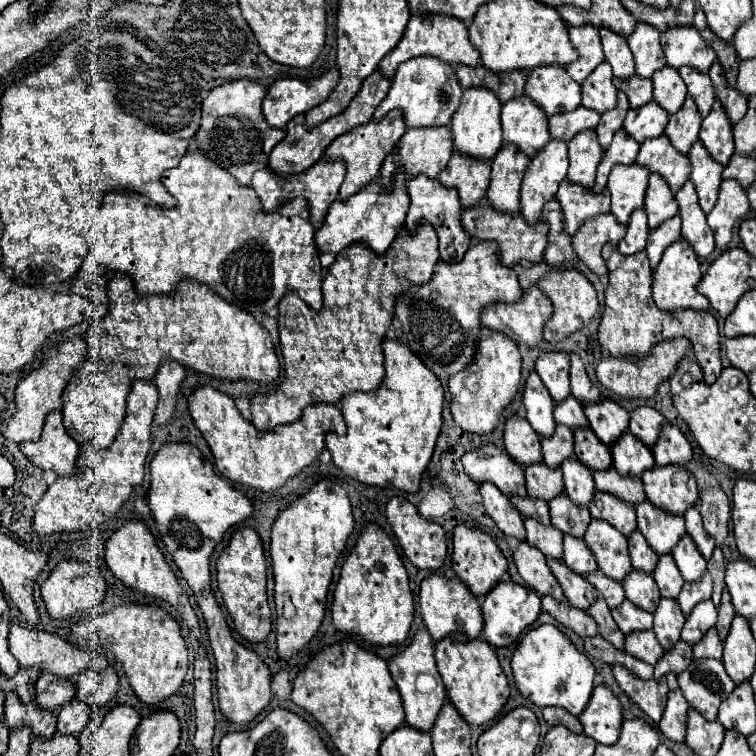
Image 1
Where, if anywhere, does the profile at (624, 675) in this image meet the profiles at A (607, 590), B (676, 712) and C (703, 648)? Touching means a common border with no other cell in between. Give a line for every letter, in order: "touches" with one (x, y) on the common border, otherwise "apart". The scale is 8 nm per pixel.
A: apart
B: touches (667, 699)
C: apart

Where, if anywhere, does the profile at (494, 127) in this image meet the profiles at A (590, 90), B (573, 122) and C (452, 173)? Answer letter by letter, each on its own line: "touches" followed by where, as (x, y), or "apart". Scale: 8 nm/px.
A: apart
B: apart
C: touches (470, 157)

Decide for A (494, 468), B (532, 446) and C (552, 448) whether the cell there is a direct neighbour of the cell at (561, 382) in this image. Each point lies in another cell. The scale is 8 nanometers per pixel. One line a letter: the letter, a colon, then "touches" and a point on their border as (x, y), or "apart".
A: apart
B: apart
C: apart

